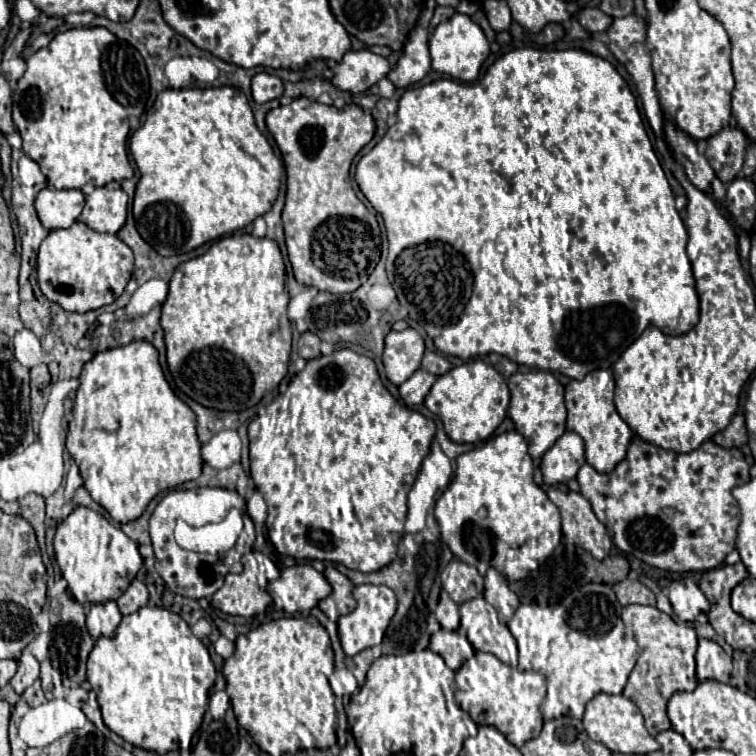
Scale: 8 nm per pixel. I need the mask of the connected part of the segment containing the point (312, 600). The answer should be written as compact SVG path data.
M298 563L281 571L278 579L271 581L267 591L276 608L288 614L310 611L332 593L326 577L310 563Z

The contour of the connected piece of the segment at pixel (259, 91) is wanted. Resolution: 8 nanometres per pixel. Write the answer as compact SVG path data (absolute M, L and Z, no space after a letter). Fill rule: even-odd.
M258 73L252 77L252 97L256 103L266 103L282 97L284 81L270 73Z

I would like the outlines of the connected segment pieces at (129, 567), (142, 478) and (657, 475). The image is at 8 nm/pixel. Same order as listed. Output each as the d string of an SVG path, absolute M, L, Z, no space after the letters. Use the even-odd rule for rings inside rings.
M78 505L58 525L54 535L54 551L62 569L62 577L68 581L68 591L76 597L76 601L90 605L118 599L144 563L136 541L112 525L102 513L82 505Z
M144 339L100 351L84 365L72 407L72 421L68 425L66 447L80 467L86 491L118 523L138 519L160 491L198 479L204 465L196 433L196 413L172 391L158 361L158 349Z
M634 435L626 457L614 471L600 473L586 463L580 467L576 479L580 483L580 493L592 503L598 521L606 525L612 541L624 553L666 571L708 571L720 567L734 549L740 505L732 497L732 489L740 485L740 479L750 479L748 469L750 465L744 461L740 449L724 449L712 439L704 441L692 453L674 453Z

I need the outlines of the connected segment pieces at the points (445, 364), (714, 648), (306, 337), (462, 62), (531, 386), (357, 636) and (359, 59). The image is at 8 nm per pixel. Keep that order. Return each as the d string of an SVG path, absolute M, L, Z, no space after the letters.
M426 351L424 353L424 359L422 359L422 369L430 371L432 375L444 375L452 369L450 361L442 355L442 353L434 353L434 351Z
M712 639L698 641L696 653L696 677L698 681L728 681L732 673L732 657Z
M304 333L298 341L298 351L302 359L314 359L320 357L320 339L314 333Z
M454 13L448 21L440 23L434 29L428 45L430 45L432 69L446 73L458 81L474 81L480 73L484 59L490 53L490 45L484 31L468 15L462 15L462 13Z
M530 369L526 373L514 373L508 379L512 393L508 415L516 425L516 431L528 441L528 451L534 459L540 459L556 439L566 431L566 405L564 405L564 387L550 371Z
M358 585L358 587L354 587L354 599L358 603L356 609L338 619L340 643L342 643L344 653L350 657L364 649L370 649L374 645L380 645L384 631L396 613L396 595L386 585Z
M368 49L348 51L340 63L332 65L330 83L340 91L364 93L372 85L376 85L382 77L386 77L390 65L386 57L376 55Z

